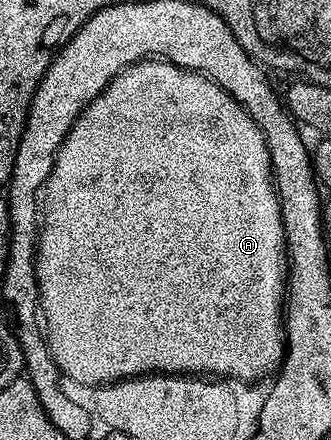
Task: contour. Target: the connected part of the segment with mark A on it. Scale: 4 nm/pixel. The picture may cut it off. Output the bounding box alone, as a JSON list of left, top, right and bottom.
[34,59,288,387]

